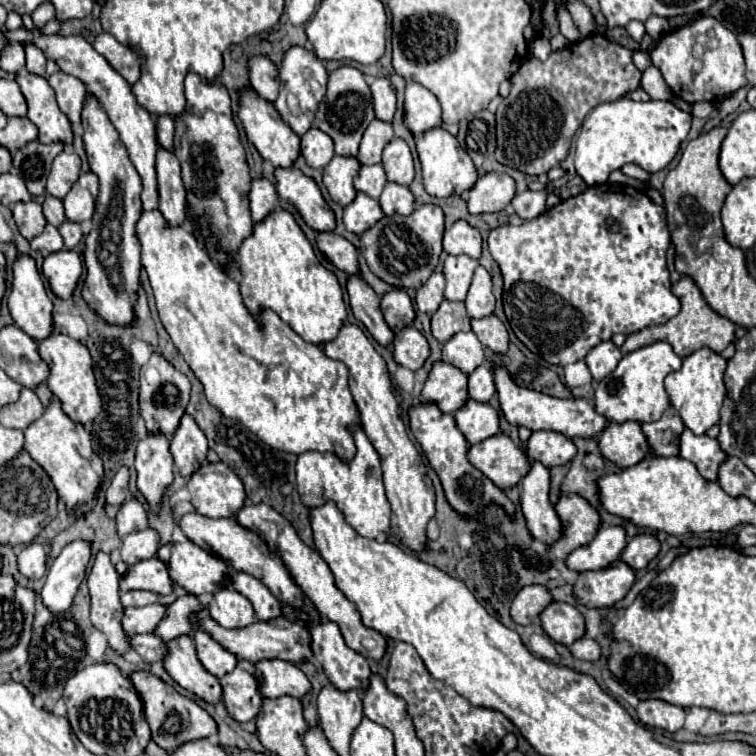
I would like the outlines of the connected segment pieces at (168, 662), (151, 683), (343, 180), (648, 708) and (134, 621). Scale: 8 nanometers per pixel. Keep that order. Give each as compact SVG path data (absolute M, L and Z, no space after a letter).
M182 635L168 641L168 657L164 659L164 669L182 689L194 693L206 703L214 705L222 701L224 691L220 689L220 681L200 665L192 637Z
M138 671L138 673L132 673L130 681L136 687L136 691L144 703L144 715L146 715L146 721L152 729L152 741L158 747L166 749L168 753L176 751L180 745L184 745L188 741L206 739L206 737L218 733L216 721L202 707L198 707L192 699L180 695L172 685L164 683L156 675L146 673L146 671Z
M334 155L330 165L324 167L324 187L328 189L334 203L348 207L356 199L358 191L354 189L352 179L356 177L358 169L360 163L356 161L356 157L340 157L340 155Z
M660 699L640 701L640 705L636 707L636 713L644 725L654 729L666 729L670 733L682 729L684 717L686 717L686 711L682 707Z
M152 603L146 607L128 607L124 609L124 619L122 627L130 635L142 635L142 633L154 633L156 625L164 619L166 605L162 603Z

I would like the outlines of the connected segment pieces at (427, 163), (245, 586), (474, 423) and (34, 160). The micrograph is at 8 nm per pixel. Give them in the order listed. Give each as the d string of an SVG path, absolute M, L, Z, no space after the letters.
M442 127L438 129L430 129L426 131L420 139L418 139L418 157L420 157L420 165L422 165L422 177L424 177L424 187L432 197L450 197L450 195L462 195L464 191L472 189L472 185L478 179L476 167L472 163L472 159L468 157L468 153L464 153L464 149L460 147L460 143L456 141L454 135L450 135L448 131L444 131Z
M234 573L230 575L230 585L242 593L244 597L250 599L250 603L254 605L256 617L260 621L270 621L282 615L282 603L270 593L270 589L258 581L256 577L248 575L248 573Z
M468 399L466 405L454 413L454 419L470 445L476 445L500 433L498 411L488 403L478 403Z
M38 139L30 141L28 145L24 145L22 149L18 149L14 153L12 173L16 173L18 177L24 179L24 183L32 195L42 195L48 173L50 173L50 165L62 149L64 149L62 143L44 145Z

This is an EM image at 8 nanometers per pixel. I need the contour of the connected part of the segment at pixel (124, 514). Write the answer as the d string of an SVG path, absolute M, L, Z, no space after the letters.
M132 499L120 507L116 521L118 521L118 535L126 537L128 533L134 533L134 531L148 527L148 513L142 503Z

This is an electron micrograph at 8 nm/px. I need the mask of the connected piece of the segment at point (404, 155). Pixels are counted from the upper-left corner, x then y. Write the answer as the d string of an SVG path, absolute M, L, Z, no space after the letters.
M392 139L382 153L382 165L388 181L398 185L410 185L414 179L414 161L410 147L404 139Z

